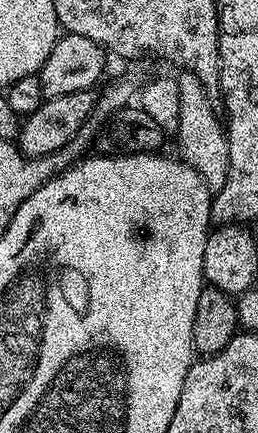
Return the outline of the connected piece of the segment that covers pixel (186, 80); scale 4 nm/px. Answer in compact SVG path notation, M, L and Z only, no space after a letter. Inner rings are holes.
M181 71L176 80L179 89L179 117L178 127L175 132L178 156L199 175L207 185L210 194L217 194L223 187L230 167L230 149L222 120L221 123L215 115L214 104L205 91L204 85L198 77L190 71ZM213 106L213 107L212 107Z

